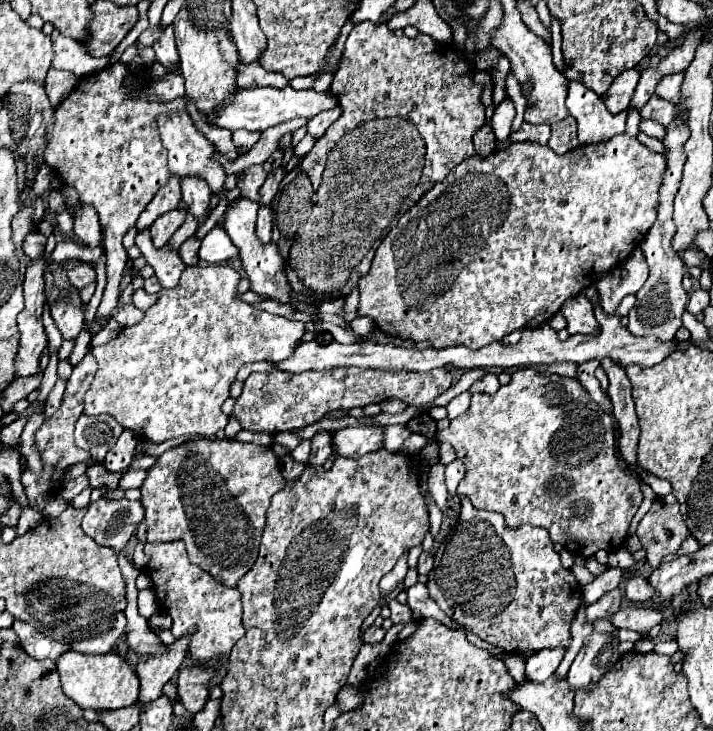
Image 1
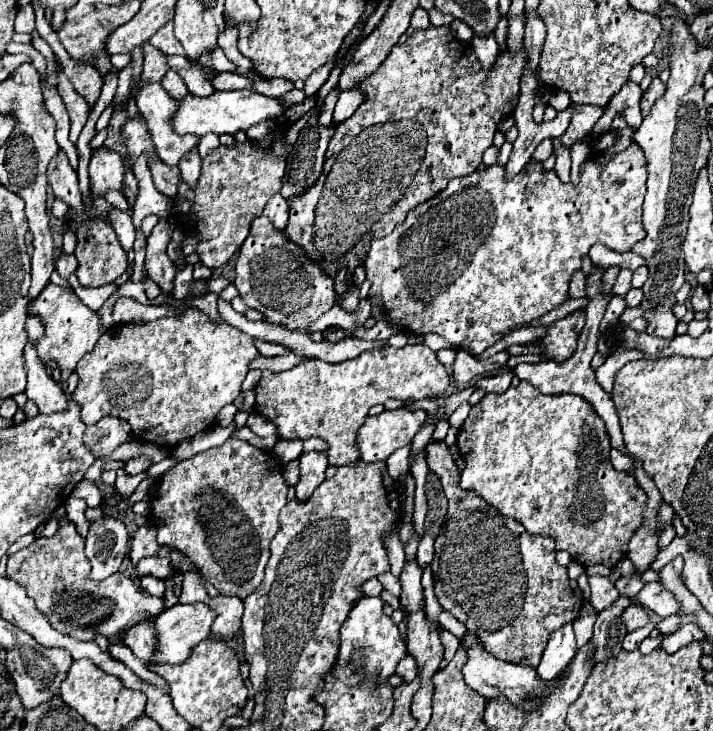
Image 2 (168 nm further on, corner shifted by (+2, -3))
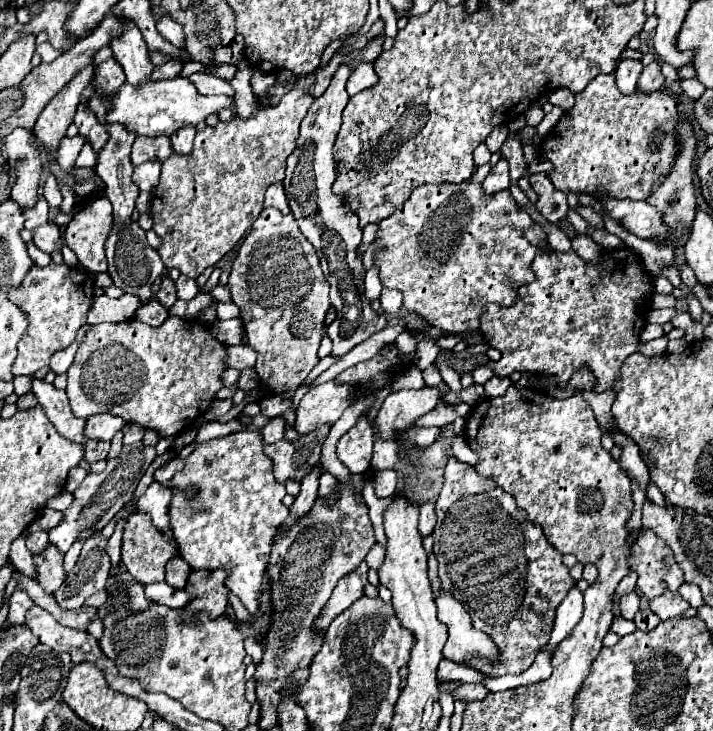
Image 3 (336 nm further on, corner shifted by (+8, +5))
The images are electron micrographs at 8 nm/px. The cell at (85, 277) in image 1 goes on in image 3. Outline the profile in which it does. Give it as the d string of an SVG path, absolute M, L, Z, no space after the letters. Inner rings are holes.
M47 222L39 228L33 230L33 242L37 244L37 248L41 248L43 252L51 254L55 248L61 248L61 236L59 236L59 226Z

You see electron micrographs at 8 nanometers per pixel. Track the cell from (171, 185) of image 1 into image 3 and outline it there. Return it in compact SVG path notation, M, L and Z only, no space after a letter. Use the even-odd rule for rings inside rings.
M137 136L133 142L133 150L131 150L131 160L133 164L141 164L145 160L165 160L171 154L171 142L167 136L155 136L155 138L147 138L147 136Z

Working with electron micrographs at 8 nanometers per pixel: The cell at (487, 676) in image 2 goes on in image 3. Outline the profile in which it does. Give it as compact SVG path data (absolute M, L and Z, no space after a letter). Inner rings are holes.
M439 590L439 594L435 596L435 604L437 604L437 618L449 628L449 638L447 644L443 646L445 658L463 664L465 654L475 652L481 654L485 660L491 662L495 660L497 656L495 644L487 634L471 626L471 618L457 598L453 598L445 590Z

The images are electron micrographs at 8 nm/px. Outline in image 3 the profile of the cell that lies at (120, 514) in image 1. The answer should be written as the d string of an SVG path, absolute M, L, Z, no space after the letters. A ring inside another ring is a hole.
M93 534L83 542L81 556L67 576L65 584L55 592L57 604L63 610L79 610L83 602L105 588L105 582L109 578L109 556L105 554L107 540L101 534Z

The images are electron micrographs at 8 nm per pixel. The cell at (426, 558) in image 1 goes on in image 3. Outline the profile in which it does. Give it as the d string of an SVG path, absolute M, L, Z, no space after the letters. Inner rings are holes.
M427 502L421 506L421 516L419 516L419 530L423 536L429 536L433 532L433 526L437 522L437 514L435 514L435 504Z

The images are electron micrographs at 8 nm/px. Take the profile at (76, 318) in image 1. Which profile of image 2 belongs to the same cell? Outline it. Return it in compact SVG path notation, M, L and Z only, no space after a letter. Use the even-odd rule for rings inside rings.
M55 284L45 286L45 290L39 294L39 298L29 302L29 312L39 314L45 324L45 336L37 344L38 357L43 362L55 360L57 366L61 368L61 382L65 382L69 378L69 374L75 370L77 362L83 358L83 354L93 350L97 340L105 332L101 328L99 314L89 310L71 290L59 288Z

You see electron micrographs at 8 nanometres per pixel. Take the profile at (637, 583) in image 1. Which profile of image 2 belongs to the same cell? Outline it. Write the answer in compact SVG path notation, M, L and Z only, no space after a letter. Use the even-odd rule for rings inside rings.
M647 582L641 588L641 592L635 596L635 602L641 604L643 608L647 608L647 610L653 610L661 618L675 614L677 608L679 608L679 604L673 598L673 594L663 590L657 582Z

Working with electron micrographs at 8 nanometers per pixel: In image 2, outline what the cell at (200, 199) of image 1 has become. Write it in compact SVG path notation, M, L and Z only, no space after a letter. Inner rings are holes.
M191 150L189 154L185 154L179 162L179 170L181 170L181 178L189 188L197 186L199 180L199 172L201 172L201 158L197 150Z

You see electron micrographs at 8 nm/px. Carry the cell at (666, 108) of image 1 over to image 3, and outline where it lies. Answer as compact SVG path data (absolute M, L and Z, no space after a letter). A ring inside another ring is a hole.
M655 60L651 64L647 64L643 68L643 72L639 74L639 80L637 80L637 88L643 90L643 92L655 92L663 86L663 74L661 74L661 64Z

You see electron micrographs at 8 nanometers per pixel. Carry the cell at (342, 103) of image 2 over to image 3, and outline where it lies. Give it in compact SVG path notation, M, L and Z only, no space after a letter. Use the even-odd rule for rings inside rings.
M361 62L355 66L355 70L349 76L347 92L349 92L349 96L355 96L357 92L371 88L375 82L377 82L377 74L373 68L373 62Z

